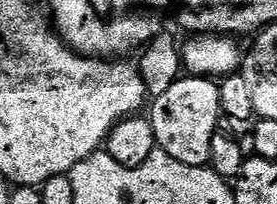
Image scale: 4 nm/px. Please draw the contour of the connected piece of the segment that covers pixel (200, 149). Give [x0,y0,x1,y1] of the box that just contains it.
[148,76,224,165]

